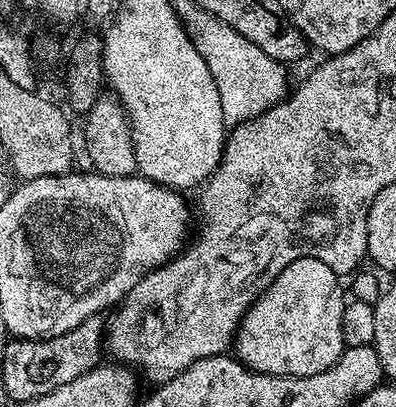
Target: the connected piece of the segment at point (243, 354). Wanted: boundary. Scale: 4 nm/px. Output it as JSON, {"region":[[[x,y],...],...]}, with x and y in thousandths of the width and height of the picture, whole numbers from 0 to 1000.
{"region":[[[737,639],[707,678],[626,757],[586,843],[588,867],[614,899],[649,919],[720,929],[798,924],[848,885],[874,850],[864,789],[876,735],[864,732],[859,676],[818,639]]]}

